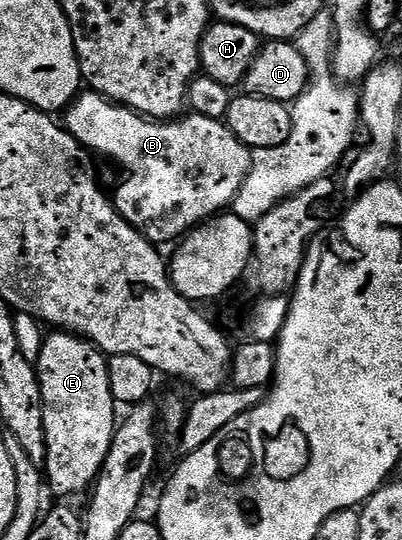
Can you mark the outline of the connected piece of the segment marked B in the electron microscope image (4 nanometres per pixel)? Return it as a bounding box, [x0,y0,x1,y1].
[65,90,252,246]

